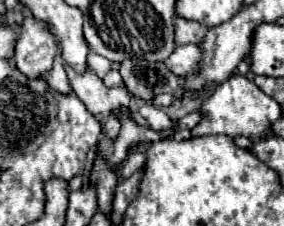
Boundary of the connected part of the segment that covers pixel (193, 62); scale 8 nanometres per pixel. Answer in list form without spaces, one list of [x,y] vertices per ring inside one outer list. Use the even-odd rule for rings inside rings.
[[[178,45],[164,61],[164,65],[168,65],[168,69],[176,75],[184,75],[196,71],[200,59],[202,59],[202,49],[198,45]]]

